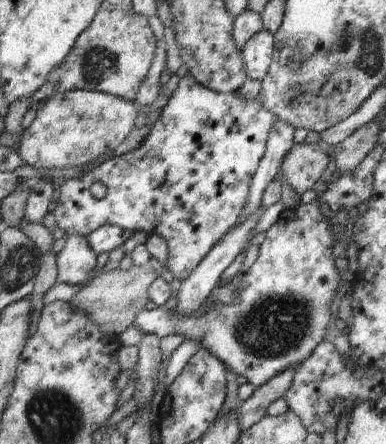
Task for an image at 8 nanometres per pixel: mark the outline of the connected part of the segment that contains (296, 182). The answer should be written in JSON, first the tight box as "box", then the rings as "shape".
{"box":[279,143,330,198],"shape":[[[295,143],[281,161],[279,176],[285,177],[293,192],[300,198],[321,178],[321,173],[329,164],[329,157],[330,154],[326,152],[326,148],[321,143]]]}

